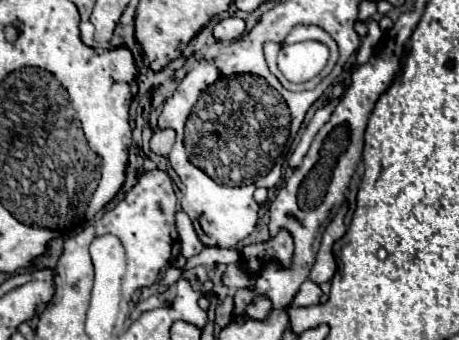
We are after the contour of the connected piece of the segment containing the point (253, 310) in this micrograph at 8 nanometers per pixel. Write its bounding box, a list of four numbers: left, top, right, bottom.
[246,294,274,322]

